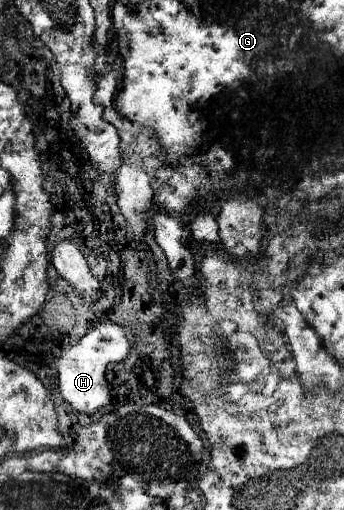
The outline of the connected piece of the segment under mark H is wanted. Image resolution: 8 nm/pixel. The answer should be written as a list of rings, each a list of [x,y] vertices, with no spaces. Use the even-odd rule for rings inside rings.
[[[102,323],[86,333],[76,345],[70,345],[58,357],[58,389],[62,397],[80,413],[94,413],[110,403],[104,369],[112,361],[124,361],[130,353],[130,343],[134,343],[134,333],[128,327],[120,327],[116,323]],[[126,329],[126,335],[124,335]],[[128,337],[128,339],[126,339]],[[130,341],[130,343],[128,343]]]

